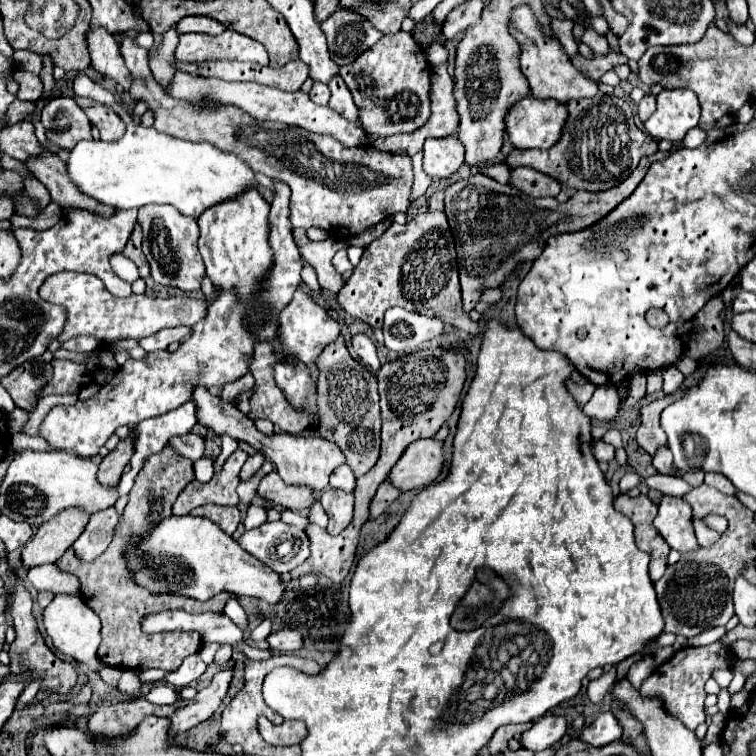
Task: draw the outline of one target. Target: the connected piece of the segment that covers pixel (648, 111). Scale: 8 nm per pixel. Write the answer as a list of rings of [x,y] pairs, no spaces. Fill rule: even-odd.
[[[648,93],[648,95],[644,95],[644,99],[638,103],[638,117],[640,117],[642,121],[646,121],[646,119],[652,115],[654,109],[656,109],[656,97],[652,97],[652,95]]]

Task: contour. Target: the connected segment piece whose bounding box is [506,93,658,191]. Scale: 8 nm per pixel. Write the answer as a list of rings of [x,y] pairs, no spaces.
[[[596,95],[594,99],[578,99],[578,101],[570,101],[568,103],[568,123],[564,125],[564,135],[560,137],[560,143],[556,143],[556,147],[542,151],[542,149],[522,149],[522,151],[514,151],[508,159],[506,165],[508,167],[532,167],[540,173],[550,175],[552,179],[556,179],[558,183],[562,183],[564,187],[570,189],[586,189],[586,191],[606,191],[618,183],[622,183],[624,179],[628,179],[628,175],[636,169],[640,157],[652,155],[658,149],[658,143],[648,137],[646,133],[642,133],[636,125],[634,125],[634,113],[628,105],[628,99],[620,99],[616,95]]]

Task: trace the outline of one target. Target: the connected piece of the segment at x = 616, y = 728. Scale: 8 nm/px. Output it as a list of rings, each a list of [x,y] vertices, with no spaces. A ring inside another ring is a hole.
[[[600,713],[596,721],[582,729],[580,741],[592,745],[592,747],[604,747],[612,741],[620,739],[620,723],[616,723],[616,717],[612,713]]]

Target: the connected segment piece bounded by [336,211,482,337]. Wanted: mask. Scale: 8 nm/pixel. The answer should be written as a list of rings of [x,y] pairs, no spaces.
[[[442,211],[420,213],[406,225],[392,223],[380,239],[364,249],[358,267],[336,299],[346,313],[372,327],[382,327],[384,311],[398,305],[408,311],[440,317],[444,323],[450,323],[472,337],[482,335],[480,325],[462,309],[454,239]]]

